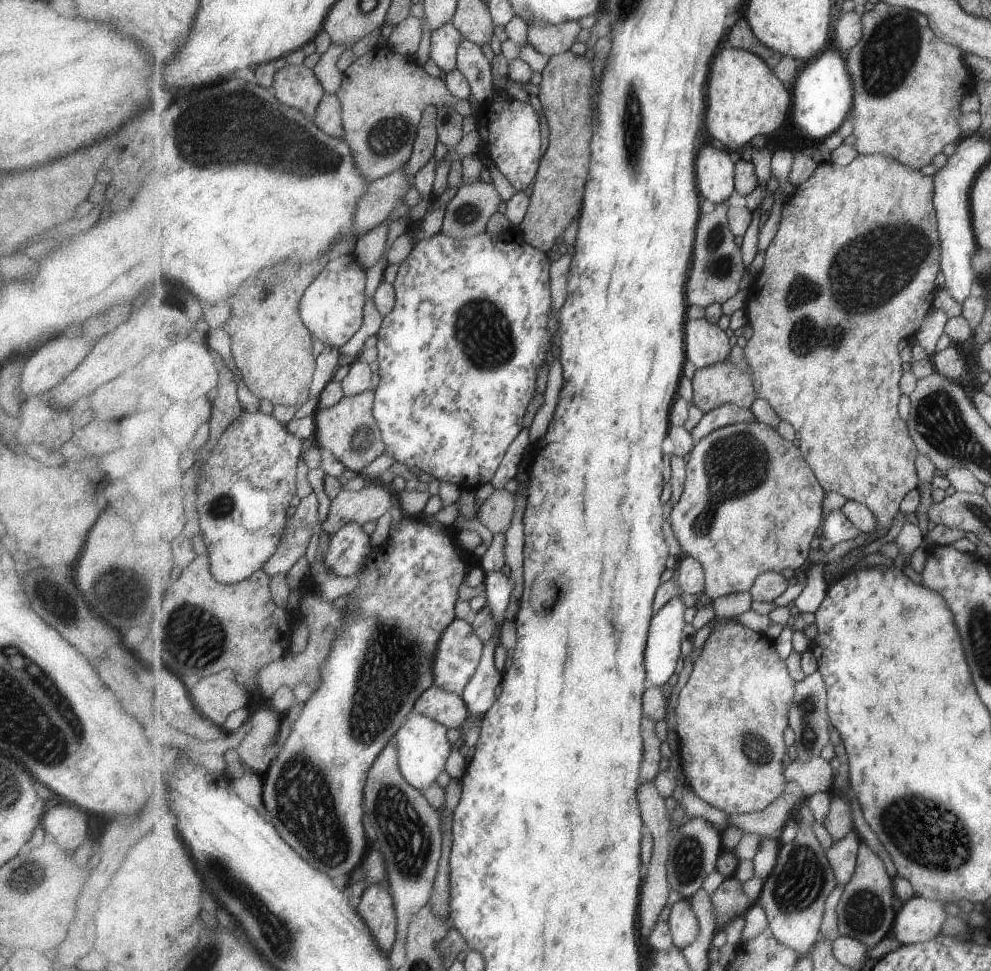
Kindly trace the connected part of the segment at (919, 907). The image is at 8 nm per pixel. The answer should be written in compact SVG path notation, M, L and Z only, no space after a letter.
M915 895L897 913L894 922L896 942L903 945L936 939L947 920L945 903Z

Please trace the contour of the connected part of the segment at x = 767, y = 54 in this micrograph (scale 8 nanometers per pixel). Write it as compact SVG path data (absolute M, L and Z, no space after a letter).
M739 20L731 34L729 34L729 42L733 49L743 49L757 56L760 56L767 64L774 69L781 60L783 60L783 55L772 48L769 48L768 45L763 44L759 37L753 32L752 25L750 22L745 20Z

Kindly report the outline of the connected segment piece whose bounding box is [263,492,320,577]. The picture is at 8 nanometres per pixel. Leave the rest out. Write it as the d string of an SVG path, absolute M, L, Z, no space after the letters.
M317 494L303 497L294 515L288 520L278 551L265 563L263 570L272 577L291 570L303 558L320 522L320 503Z

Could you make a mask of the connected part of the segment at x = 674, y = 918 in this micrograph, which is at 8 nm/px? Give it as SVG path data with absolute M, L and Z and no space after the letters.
M681 899L672 904L667 922L670 922L671 934L673 934L674 947L684 949L701 934L701 926L697 920L697 914L691 908L690 899Z

